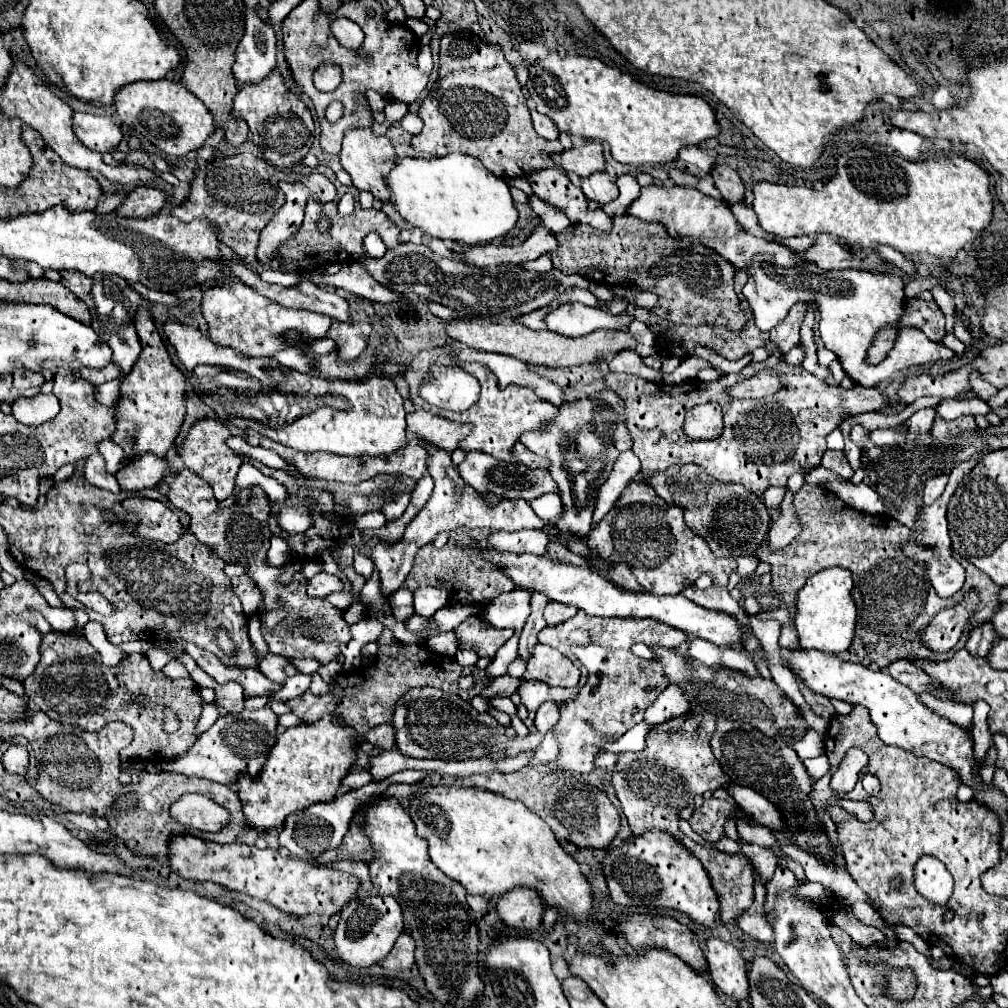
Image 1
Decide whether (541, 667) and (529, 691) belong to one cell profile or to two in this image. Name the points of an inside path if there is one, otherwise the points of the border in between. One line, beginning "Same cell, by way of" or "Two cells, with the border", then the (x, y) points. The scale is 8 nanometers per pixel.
Two cells, with the border (521, 683), (529, 682), (531, 680), (538, 680), (547, 683), (551, 687), (568, 688)

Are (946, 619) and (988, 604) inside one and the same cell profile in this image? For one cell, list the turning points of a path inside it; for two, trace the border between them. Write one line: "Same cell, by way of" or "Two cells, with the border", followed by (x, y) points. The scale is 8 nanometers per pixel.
Two cells, with the border (956, 645), (966, 628), (968, 619), (976, 612), (979, 597), (977, 591), (970, 591), (961, 599)

